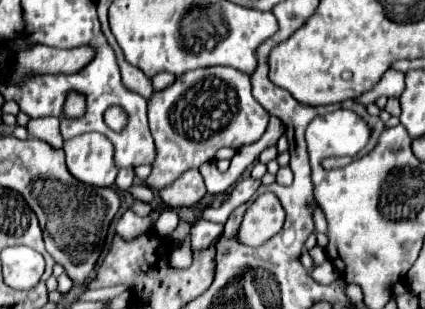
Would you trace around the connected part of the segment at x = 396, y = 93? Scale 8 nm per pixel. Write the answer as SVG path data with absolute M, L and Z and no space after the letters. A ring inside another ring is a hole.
M388 69L388 71L384 73L384 77L380 79L380 83L357 98L356 101L367 106L375 102L381 96L399 98L402 91L404 91L404 75L398 73L398 71Z

